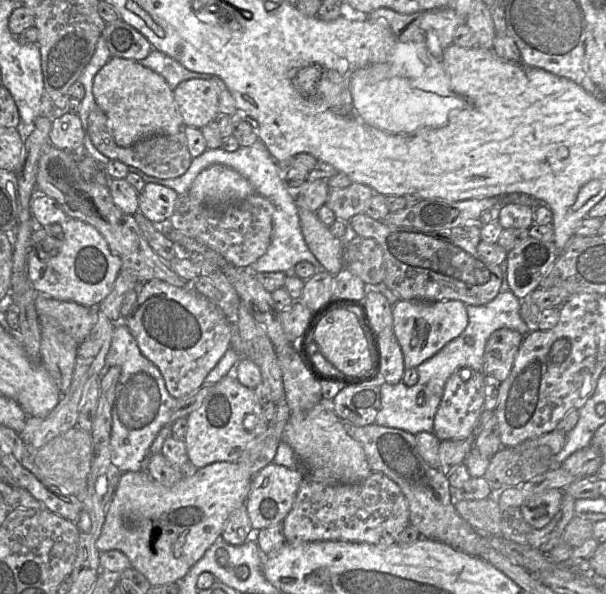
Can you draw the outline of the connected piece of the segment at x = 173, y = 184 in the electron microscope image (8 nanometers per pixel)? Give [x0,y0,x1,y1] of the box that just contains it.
[128,139,324,273]

